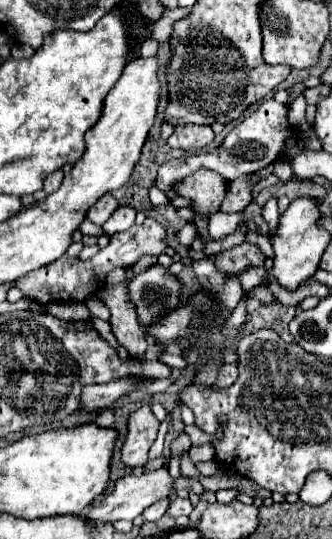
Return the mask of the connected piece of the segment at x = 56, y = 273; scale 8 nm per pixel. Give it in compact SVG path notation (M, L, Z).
M146 218L144 224L140 226L132 226L124 232L118 232L110 238L110 244L100 250L96 256L92 256L90 260L82 262L78 258L70 258L70 256L62 256L54 262L50 262L50 266L42 266L30 274L26 274L24 278L20 278L16 282L16 286L24 292L26 298L36 300L40 304L50 304L56 300L76 300L82 302L88 296L92 296L98 288L96 288L96 280L104 280L106 274L114 268L132 268L142 256L160 256L164 250L168 248L168 234L166 228L154 220L154 218Z

